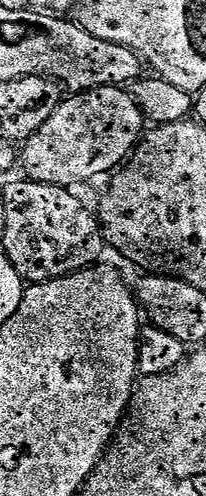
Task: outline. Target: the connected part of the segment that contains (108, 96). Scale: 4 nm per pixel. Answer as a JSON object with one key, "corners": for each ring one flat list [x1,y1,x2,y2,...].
{"corners":[[121,85,97,87,65,97,40,129,23,143,23,175,32,181,75,189,103,172,111,173,125,163,126,150,136,140,136,103,131,91]]}

